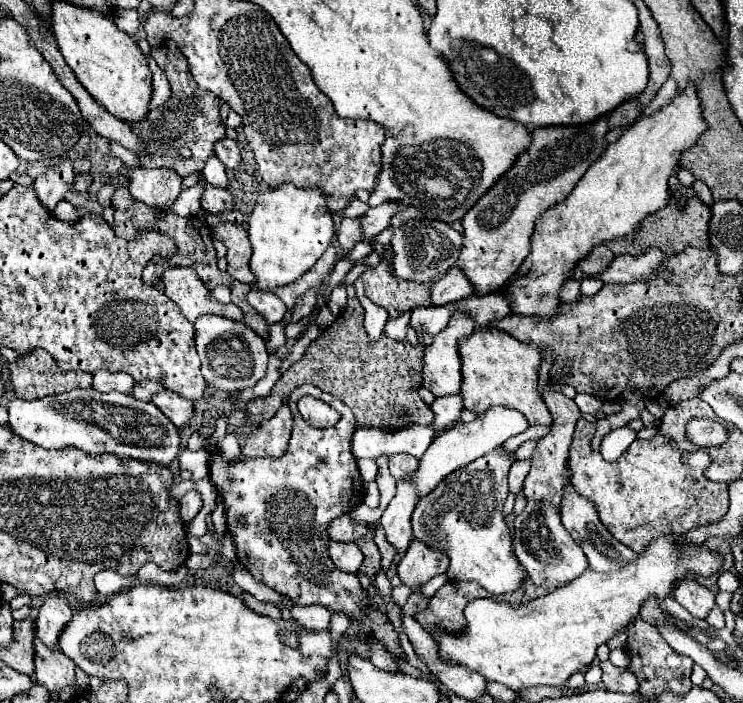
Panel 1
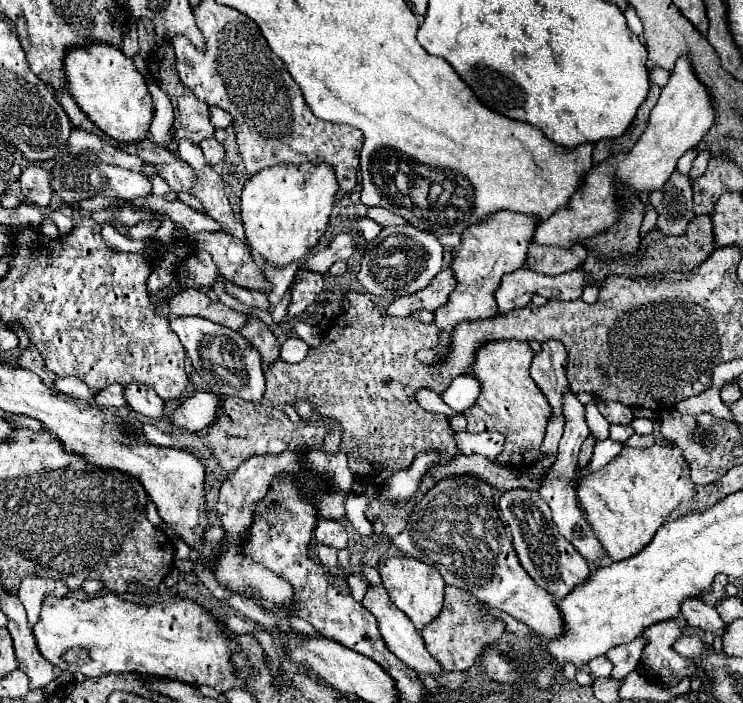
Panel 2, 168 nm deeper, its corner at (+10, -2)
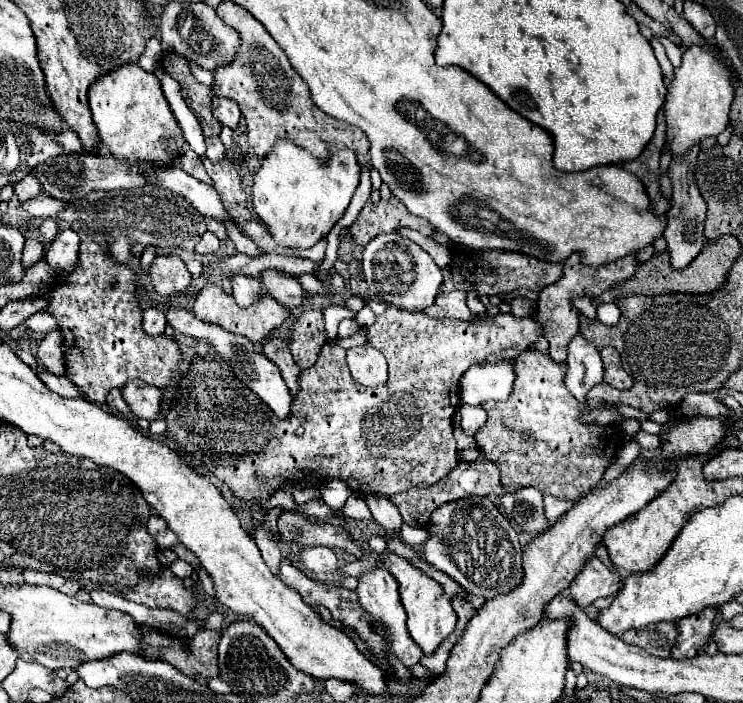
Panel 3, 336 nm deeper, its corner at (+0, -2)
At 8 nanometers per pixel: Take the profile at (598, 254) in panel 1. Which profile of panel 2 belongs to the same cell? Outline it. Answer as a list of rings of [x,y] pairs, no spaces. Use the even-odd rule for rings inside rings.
[[[530,244],[526,266],[540,274],[558,276],[558,274],[580,268],[584,260],[586,260],[586,248],[582,244],[576,244],[576,248],[572,248],[572,250],[542,248],[542,246]]]

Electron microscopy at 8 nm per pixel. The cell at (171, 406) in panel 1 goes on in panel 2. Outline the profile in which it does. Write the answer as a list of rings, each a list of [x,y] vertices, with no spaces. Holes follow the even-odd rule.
[[[130,384],[126,386],[126,402],[132,410],[136,410],[138,414],[144,414],[152,420],[168,420],[170,416],[166,414],[166,406],[164,400],[148,386],[144,384]]]

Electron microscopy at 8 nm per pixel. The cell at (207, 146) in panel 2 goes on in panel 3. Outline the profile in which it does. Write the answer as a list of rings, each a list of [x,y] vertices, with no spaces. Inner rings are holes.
[[[220,136],[206,138],[206,156],[208,156],[212,162],[220,162],[220,160],[224,158],[224,144],[222,144]]]

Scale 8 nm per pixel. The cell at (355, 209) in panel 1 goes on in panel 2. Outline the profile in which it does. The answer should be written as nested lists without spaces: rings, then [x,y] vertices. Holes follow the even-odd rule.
[[[358,218],[356,220],[356,224],[360,226],[360,232],[362,232],[362,236],[364,236],[364,240],[374,240],[378,234],[380,234],[380,230],[382,230],[382,226],[378,226],[374,220],[370,220],[370,218]]]

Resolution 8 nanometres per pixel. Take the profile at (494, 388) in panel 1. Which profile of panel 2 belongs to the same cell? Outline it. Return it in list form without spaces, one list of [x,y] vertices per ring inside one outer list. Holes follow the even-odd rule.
[[[518,340],[484,342],[474,356],[472,376],[480,380],[480,396],[476,398],[472,408],[464,410],[462,414],[468,420],[468,432],[496,430],[506,436],[504,450],[496,458],[498,464],[528,468],[530,464],[542,458],[540,444],[546,432],[550,404],[530,378],[528,368],[530,368],[532,356],[534,354],[528,342],[518,342]]]

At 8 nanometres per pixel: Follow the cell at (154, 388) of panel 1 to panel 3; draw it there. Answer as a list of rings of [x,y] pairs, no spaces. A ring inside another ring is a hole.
[[[116,388],[108,392],[108,396],[106,396],[106,404],[108,404],[110,408],[114,408],[116,412],[120,412],[122,416],[132,416],[128,404],[124,402],[124,398],[122,398],[122,394],[120,394],[120,390],[116,390]]]

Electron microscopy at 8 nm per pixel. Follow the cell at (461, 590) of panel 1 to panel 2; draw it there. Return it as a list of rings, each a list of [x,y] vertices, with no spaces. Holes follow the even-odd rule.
[[[446,586],[444,594],[444,608],[438,616],[438,620],[432,620],[428,626],[422,628],[422,638],[426,644],[426,650],[442,664],[444,670],[468,670],[480,652],[486,646],[496,644],[506,630],[506,624],[492,614],[486,614],[482,608],[482,602],[476,600],[470,592],[464,592],[462,588],[456,586]]]

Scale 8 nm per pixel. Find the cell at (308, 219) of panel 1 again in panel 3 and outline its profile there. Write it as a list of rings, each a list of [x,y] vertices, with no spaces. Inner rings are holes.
[[[280,140],[254,176],[254,210],[280,246],[310,248],[322,240],[346,212],[360,184],[360,168],[356,154],[350,150],[334,152],[328,160],[320,160],[294,142]]]

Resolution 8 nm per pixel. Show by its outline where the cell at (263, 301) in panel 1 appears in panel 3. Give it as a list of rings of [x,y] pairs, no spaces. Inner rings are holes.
[[[246,274],[232,276],[232,288],[234,288],[232,296],[240,306],[250,306],[250,304],[254,304],[254,300],[260,300],[262,286],[252,276],[246,276]]]

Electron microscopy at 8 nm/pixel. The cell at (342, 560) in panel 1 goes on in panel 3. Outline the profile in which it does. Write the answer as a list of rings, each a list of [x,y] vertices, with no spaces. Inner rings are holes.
[[[316,546],[316,548],[304,548],[300,550],[302,564],[316,574],[330,574],[338,570],[338,558],[332,548]]]

